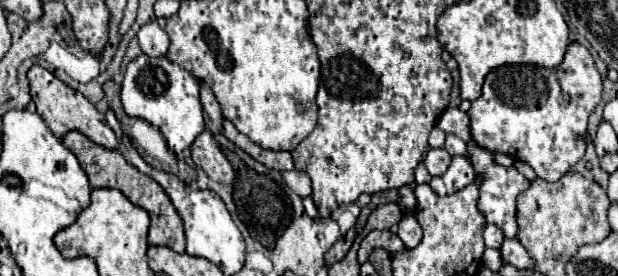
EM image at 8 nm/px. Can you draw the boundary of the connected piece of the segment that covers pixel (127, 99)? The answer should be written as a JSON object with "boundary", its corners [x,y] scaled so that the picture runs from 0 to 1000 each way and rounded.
{"boundary":[[[228,196],[206,232],[196,297],[196,370],[206,420],[231,428],[257,464],[264,500],[270,507],[273,543],[286,565],[303,551],[312,507],[332,464],[328,391],[322,370],[322,297],[312,283],[309,261],[303,261],[290,232],[273,225],[267,203],[244,210]]]}

